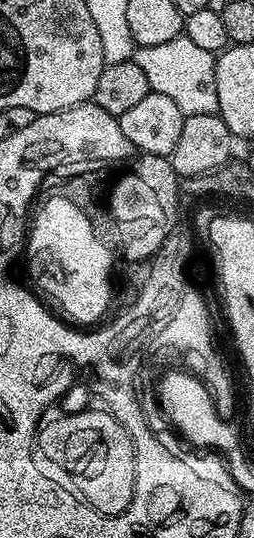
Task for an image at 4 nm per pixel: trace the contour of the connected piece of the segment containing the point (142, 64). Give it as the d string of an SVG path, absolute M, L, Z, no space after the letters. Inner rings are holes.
M185 36L168 40L165 44L141 46L134 52L133 60L145 72L152 91L169 96L184 116L189 114L213 114L219 109L217 100L216 55L205 52L205 48L193 44Z

